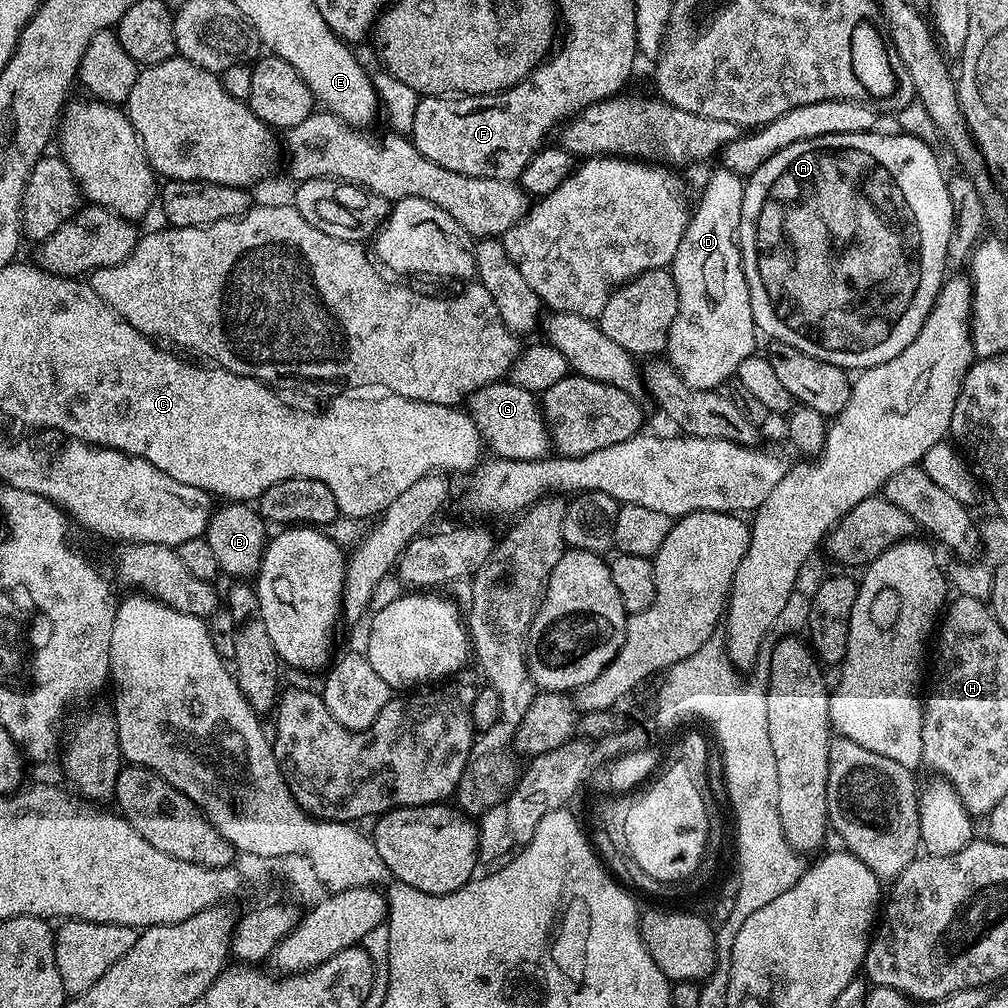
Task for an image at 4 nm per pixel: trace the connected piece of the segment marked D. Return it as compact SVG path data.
M722 166L717 167L717 172L709 174L700 201L697 204L695 201L691 209L688 225L682 234L682 242L678 242L678 254L674 254L670 265L674 286L678 290L678 314L674 318L674 326L670 326L666 360L691 388L703 392L719 389L719 384L726 383L728 379L731 381L740 363L757 351L758 329L752 317L750 290L746 282L744 263L740 257L738 239L745 183L745 177Z

